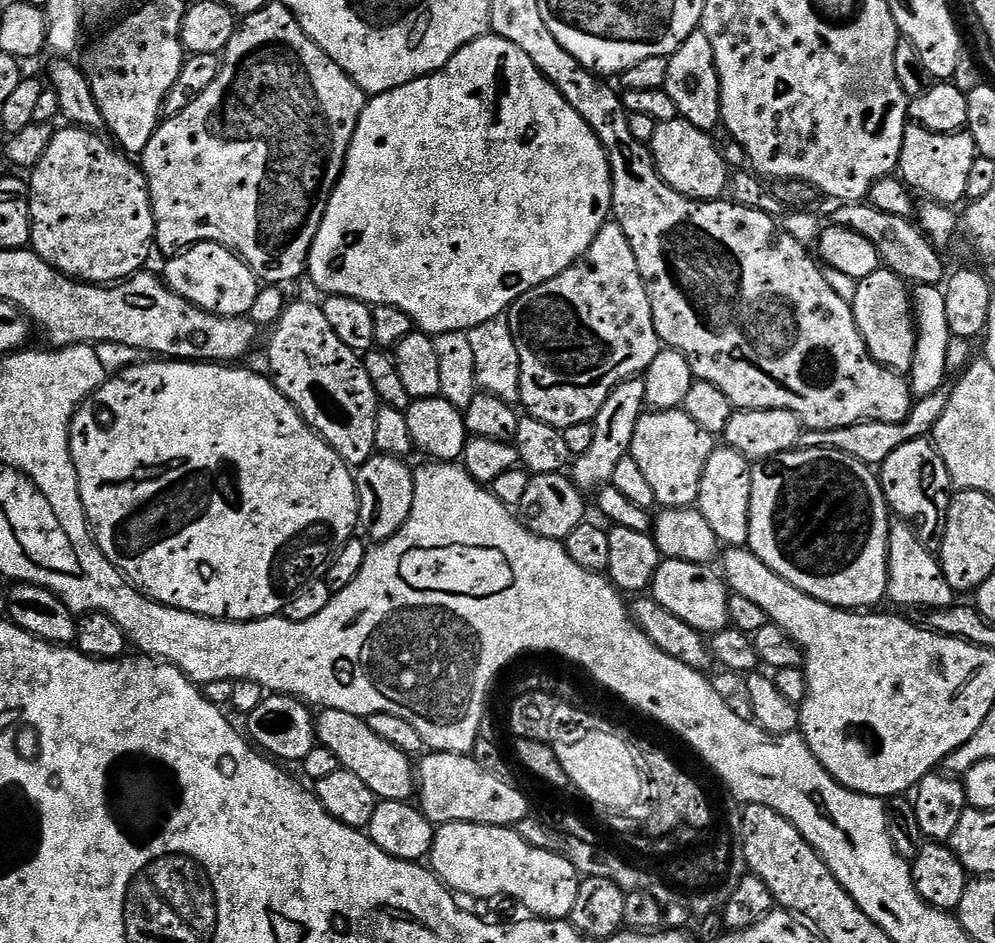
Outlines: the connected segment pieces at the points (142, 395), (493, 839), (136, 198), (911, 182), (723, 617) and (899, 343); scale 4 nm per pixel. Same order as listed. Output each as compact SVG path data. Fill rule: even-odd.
M148 358L145 364L132 364L129 368L121 370L117 376L109 375L104 385L97 388L91 396L87 396L80 409L74 414L70 426L70 454L78 474L78 486L84 513L88 516L88 527L92 529L92 538L102 554L123 574L128 583L139 588L150 600L157 600L171 608L183 612L193 612L199 616L209 616L215 620L265 620L267 616L281 615L286 602L307 580L313 579L317 574L325 571L326 565L340 548L357 535L360 515L358 514L358 494L356 493L356 477L353 469L340 455L321 438L309 424L298 414L298 410L289 402L272 383L267 375L259 376L244 366L229 366L224 362L189 362L187 360L170 360L167 358Z
M489 824L439 825L432 843L430 867L436 873L436 877L453 893L465 892L476 900L488 900L491 896L509 896L510 899L517 900L522 907L529 908L533 917L545 920L571 917L574 898L578 898L582 879L567 855L538 850L527 844L512 828L495 828Z
M63 127L53 131L46 154L31 169L32 180L27 181L32 216L30 247L73 280L105 286L126 280L147 265L148 251L153 251L156 239L141 165L104 141L99 132Z
M909 123L902 138L898 175L909 188L919 195L921 192L921 197L956 206L959 200L963 201L966 197L966 181L977 155L976 143L967 130L954 134L934 134L934 130Z
M661 559L658 570L652 579L650 594L658 602L658 606L666 606L674 618L682 618L686 626L694 626L694 630L711 634L721 632L729 627L728 598L730 589L722 579L719 571L707 564L695 564L685 560Z
M882 266L870 274L870 278L862 278L857 283L850 303L858 330L875 360L895 372L911 373L916 345L916 314L908 281Z

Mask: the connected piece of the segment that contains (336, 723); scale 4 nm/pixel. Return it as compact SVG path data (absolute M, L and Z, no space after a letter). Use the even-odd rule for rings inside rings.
M325 708L316 716L316 738L319 744L326 746L326 750L335 754L341 768L350 770L350 774L355 774L363 784L370 786L370 790L374 790L377 801L413 799L418 788L413 757L386 742L386 738L374 734L365 717L346 714L346 710Z

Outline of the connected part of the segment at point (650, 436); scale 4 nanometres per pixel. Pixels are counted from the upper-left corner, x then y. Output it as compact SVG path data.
M683 407L671 408L670 410L645 411L644 415L638 418L638 426L634 426L634 438L632 439L632 450L630 455L634 462L638 462L642 474L654 490L654 498L661 509L665 508L690 508L700 499L702 490L702 470L706 470L706 458L717 448L717 441L690 414L684 412Z

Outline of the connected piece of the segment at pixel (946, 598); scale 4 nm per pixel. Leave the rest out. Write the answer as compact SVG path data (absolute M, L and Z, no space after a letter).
M896 522L888 533L888 595L889 601L901 604L904 608L951 608L954 604L954 593L950 582L940 569L939 559L928 551L920 540L915 528L907 522Z

